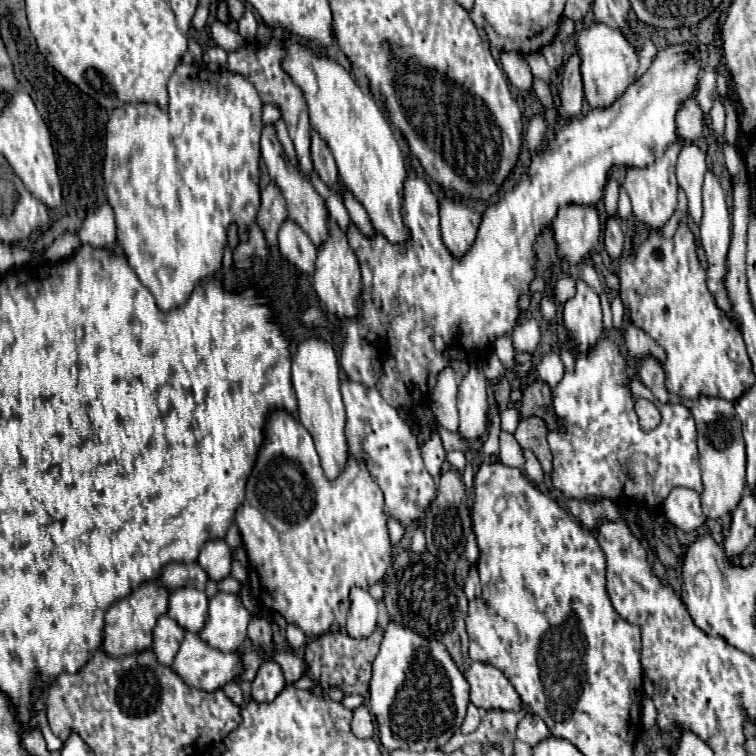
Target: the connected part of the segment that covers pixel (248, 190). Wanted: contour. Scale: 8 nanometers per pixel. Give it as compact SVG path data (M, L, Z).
M180 63L176 71L172 73L168 81L168 107L160 109L154 103L128 103L122 107L116 107L110 115L108 127L106 127L106 157L104 157L104 183L106 183L106 197L116 213L116 235L118 243L126 253L126 259L130 267L136 271L138 279L144 287L150 289L150 293L156 299L156 305L162 311L170 311L176 307L182 307L188 301L188 295L200 283L200 279L206 279L208 275L216 275L222 265L222 251L226 247L226 231L230 223L238 223L238 235L240 239L248 237L248 227L252 221L256 221L256 207L260 205L260 133L262 133L262 101L258 91L248 83L242 75L232 75L230 71L222 73L210 73L204 67Z

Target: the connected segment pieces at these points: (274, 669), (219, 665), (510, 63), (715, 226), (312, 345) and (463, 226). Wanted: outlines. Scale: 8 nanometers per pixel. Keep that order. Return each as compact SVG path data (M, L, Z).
M266 659L260 665L256 679L252 681L252 699L256 703L270 703L284 689L284 685L286 681L284 681L280 665L272 659Z
M186 633L174 657L172 669L190 687L216 691L216 687L224 687L226 683L238 679L242 673L242 663L236 651L212 651L212 647L204 647L204 643L200 643L196 633Z
M502 53L500 55L500 61L502 61L502 67L510 79L510 83L520 89L520 91L532 91L532 81L534 81L534 75L528 67L528 63L524 61L522 55L508 55L508 53Z
M706 171L704 175L704 213L702 213L702 221L700 221L700 237L702 237L702 245L704 245L704 251L708 255L708 261L710 261L710 269L708 269L708 287L710 291L714 293L714 299L718 303L720 309L724 309L732 319L734 319L734 313L732 313L732 305L730 305L730 299L728 299L728 293L724 289L724 259L726 259L726 253L728 253L728 245L730 245L730 213L728 213L728 207L726 207L726 199L724 199L724 191L720 187L720 181L716 179L716 175L712 171Z
M308 339L306 343L300 343L292 357L292 383L298 397L298 419L314 439L326 477L334 481L346 467L348 445L344 435L346 415L344 415L342 397L340 397L338 359L332 345L322 339Z
M454 199L440 201L440 231L448 251L456 257L464 255L476 239L480 215Z

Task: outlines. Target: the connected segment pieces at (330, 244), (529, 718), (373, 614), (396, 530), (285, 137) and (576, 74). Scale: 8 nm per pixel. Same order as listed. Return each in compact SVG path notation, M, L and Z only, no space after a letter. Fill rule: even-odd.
M328 215L328 237L318 247L314 291L316 291L318 299L326 305L326 309L330 313L334 313L336 317L356 317L360 313L360 309L358 309L360 267L356 263L356 257L352 255L352 249L348 247L348 239L344 239L342 229L338 227L338 223L330 215Z
M528 713L528 715L518 723L516 737L518 737L518 741L524 741L524 743L528 743L530 747L534 747L534 745L540 743L542 739L550 737L550 731L548 731L546 723L544 723L540 717L536 717L534 713Z
M352 587L350 591L350 611L348 611L348 623L346 631L354 639L370 637L370 633L376 629L378 619L378 605L370 597L370 593L362 587Z
M388 519L388 535L390 535L390 543L392 545L396 545L400 539L402 539L402 535L404 535L404 527L400 527L400 523L396 523L396 519Z
M280 119L276 123L274 123L274 126L276 129L277 137L283 146L286 157L289 159L290 163L294 165L294 167L299 169L294 145L292 143L292 140L289 137L285 122L283 121L283 119Z
M572 53L568 63L564 65L562 75L562 89L560 89L560 113L564 117L580 115L584 89L582 89L582 75L580 75L580 55Z

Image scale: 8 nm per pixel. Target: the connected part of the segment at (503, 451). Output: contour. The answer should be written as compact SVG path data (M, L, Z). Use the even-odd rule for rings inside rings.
M506 431L500 433L500 461L504 465L518 467L518 469L522 469L524 461L526 461L524 449L520 447L520 443L514 439L512 433L506 433Z

